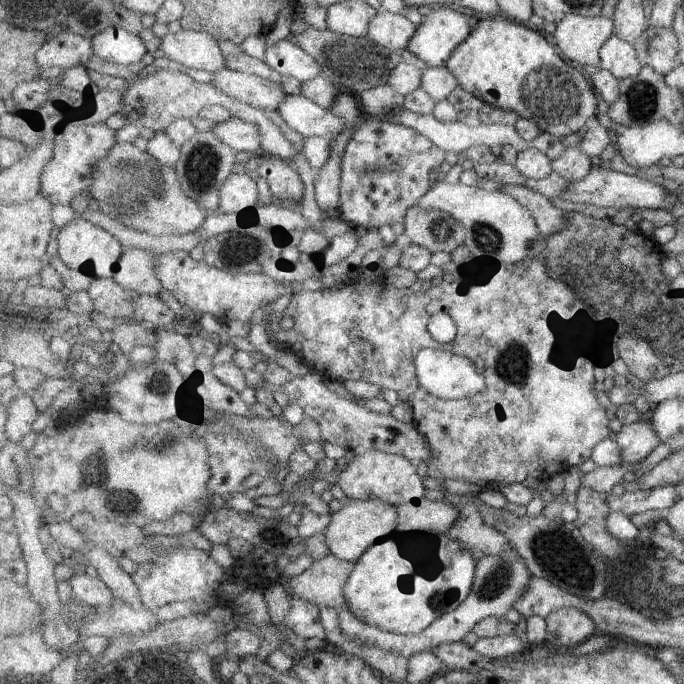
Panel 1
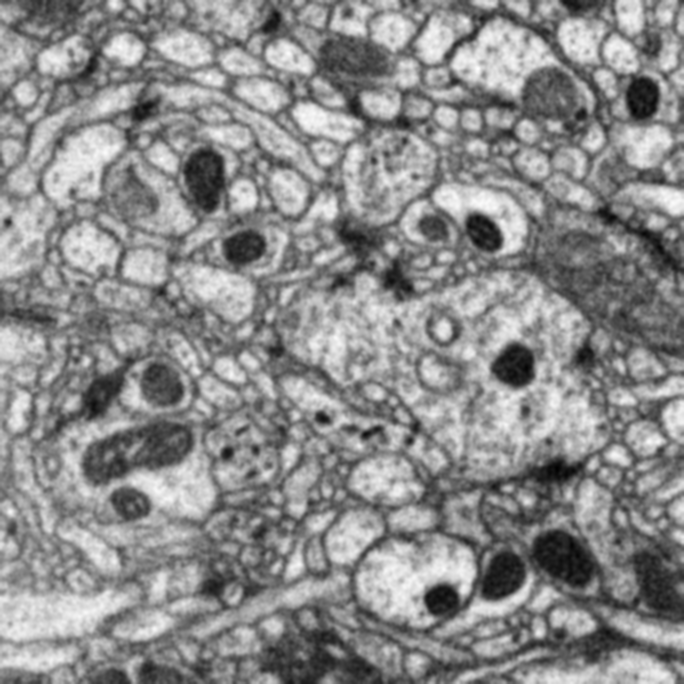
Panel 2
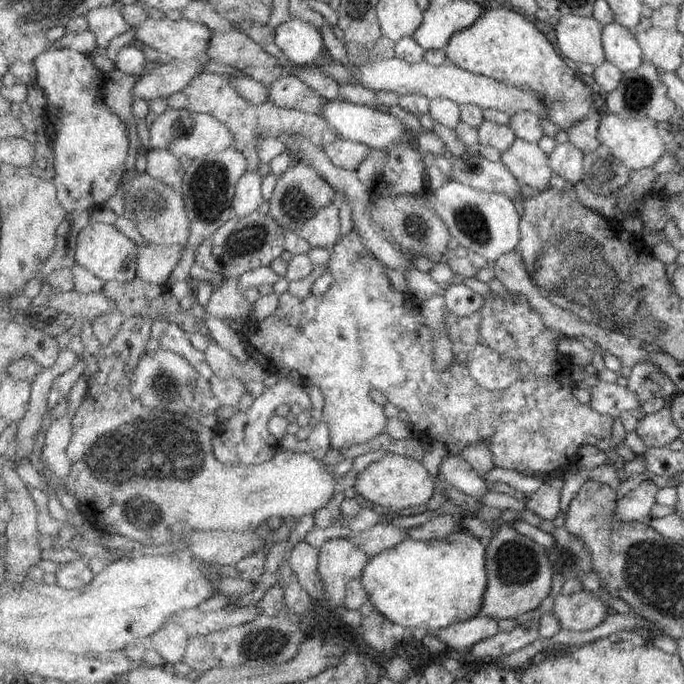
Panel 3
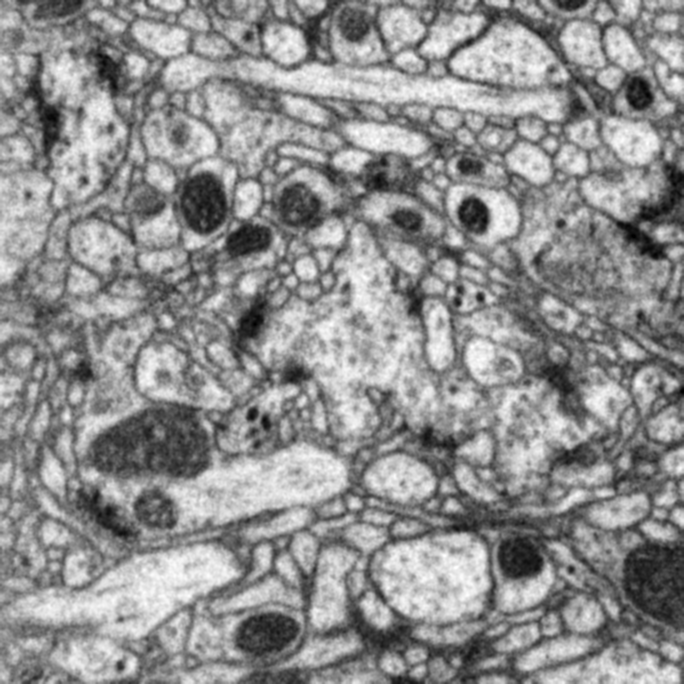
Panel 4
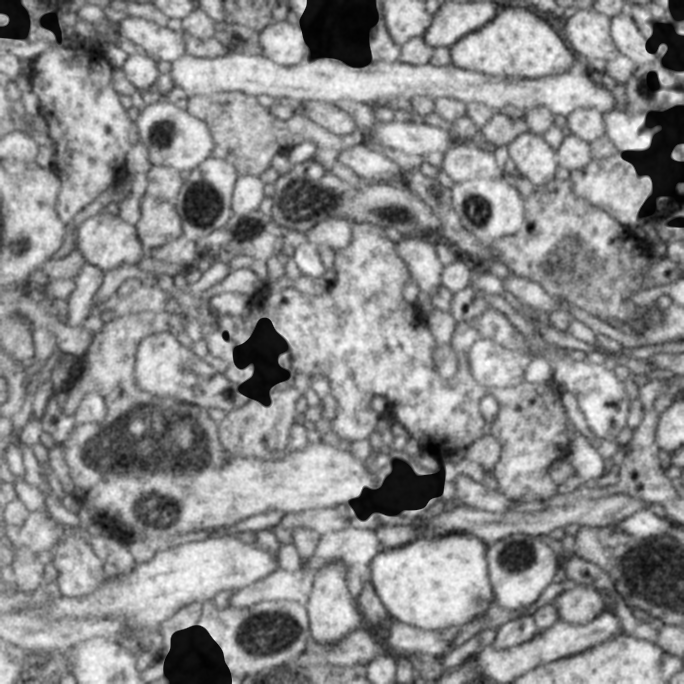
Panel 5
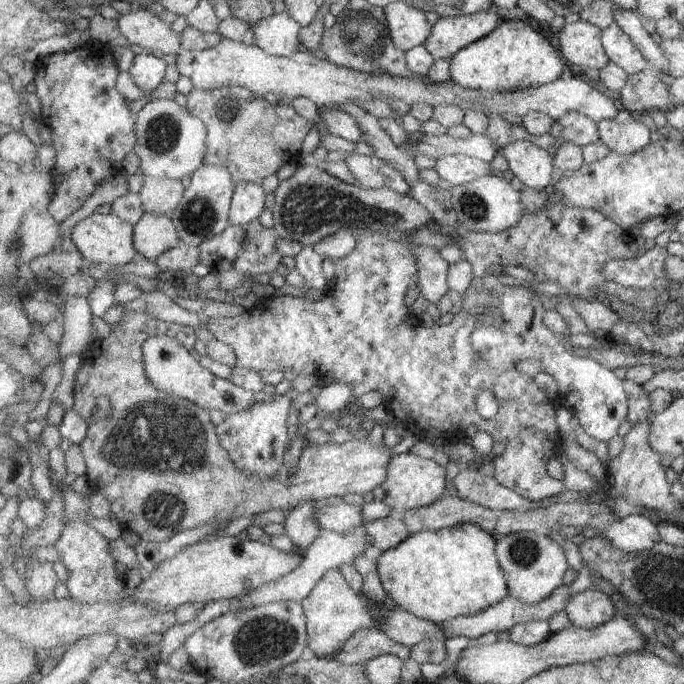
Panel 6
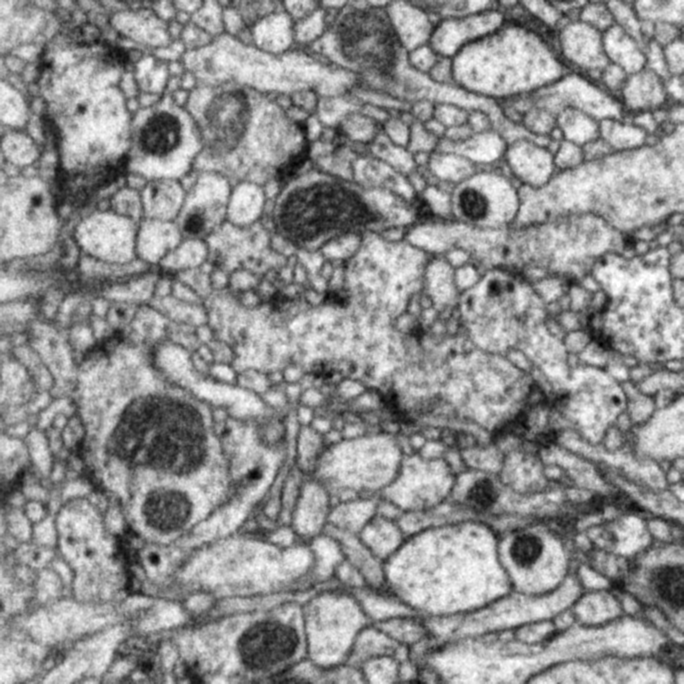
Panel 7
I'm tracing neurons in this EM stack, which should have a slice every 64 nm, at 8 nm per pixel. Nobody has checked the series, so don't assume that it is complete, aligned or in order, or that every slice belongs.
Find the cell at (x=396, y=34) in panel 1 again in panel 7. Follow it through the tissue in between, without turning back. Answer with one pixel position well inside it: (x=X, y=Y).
(x=411, y=23)

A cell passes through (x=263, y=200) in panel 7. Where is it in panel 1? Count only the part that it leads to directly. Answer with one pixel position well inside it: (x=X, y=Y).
(x=240, y=193)

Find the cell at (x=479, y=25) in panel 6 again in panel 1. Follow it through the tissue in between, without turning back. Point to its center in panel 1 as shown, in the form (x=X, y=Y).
(x=441, y=32)

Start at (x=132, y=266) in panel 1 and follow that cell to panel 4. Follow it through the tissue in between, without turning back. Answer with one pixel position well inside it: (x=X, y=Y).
(x=152, y=262)

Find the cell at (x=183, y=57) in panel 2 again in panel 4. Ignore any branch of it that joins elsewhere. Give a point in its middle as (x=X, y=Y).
(x=167, y=42)

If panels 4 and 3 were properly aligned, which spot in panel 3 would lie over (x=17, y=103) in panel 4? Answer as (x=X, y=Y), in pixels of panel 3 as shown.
(x=15, y=104)

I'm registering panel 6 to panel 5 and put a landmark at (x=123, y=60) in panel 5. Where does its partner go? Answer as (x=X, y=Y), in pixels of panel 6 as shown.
(x=125, y=59)

